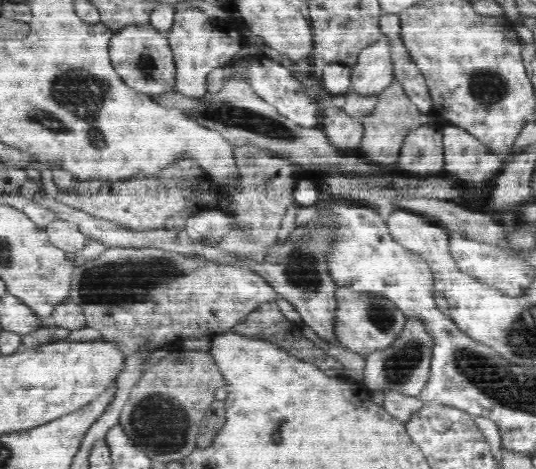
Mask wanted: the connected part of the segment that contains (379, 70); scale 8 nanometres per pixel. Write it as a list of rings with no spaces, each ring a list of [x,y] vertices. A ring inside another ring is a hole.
[[[383,34],[361,51],[360,60],[352,68],[350,88],[361,94],[376,94],[395,80],[391,37]]]

